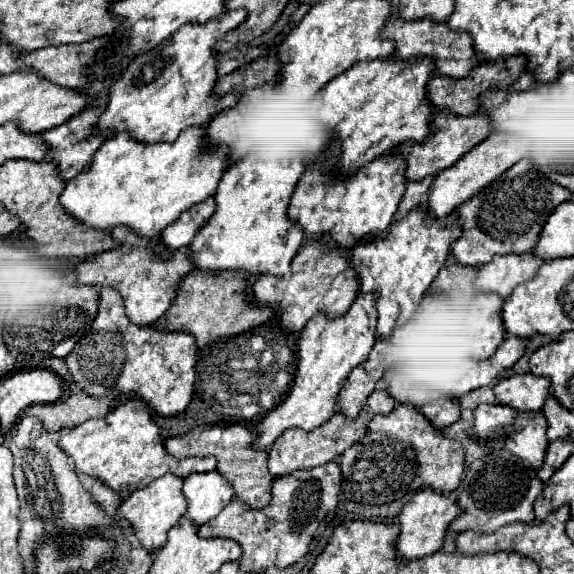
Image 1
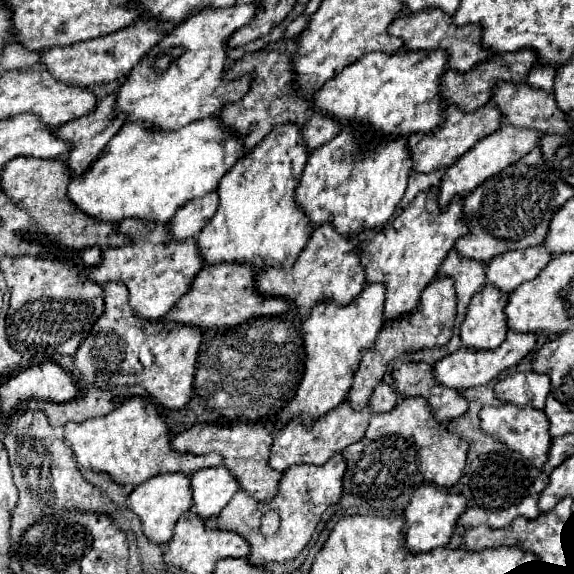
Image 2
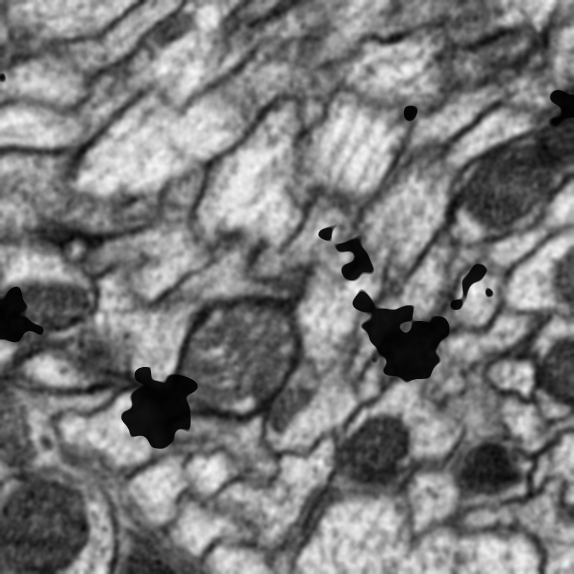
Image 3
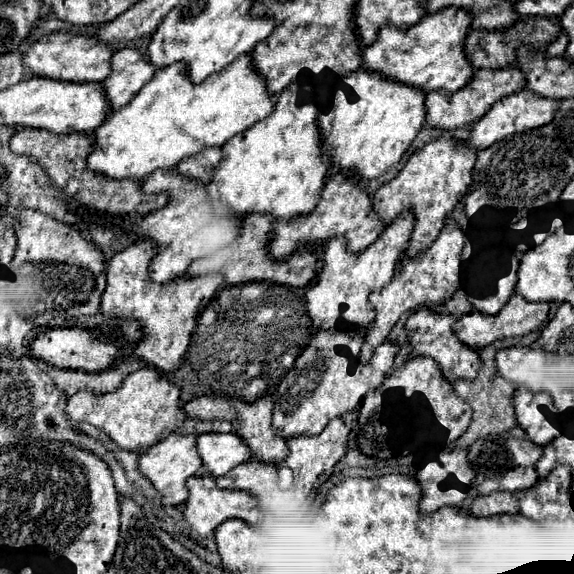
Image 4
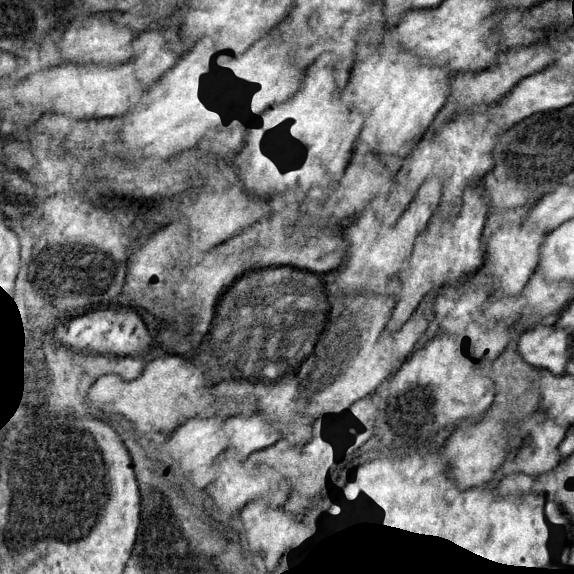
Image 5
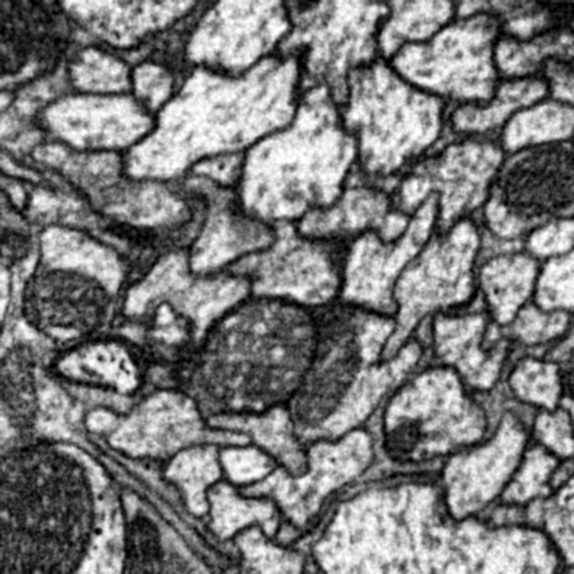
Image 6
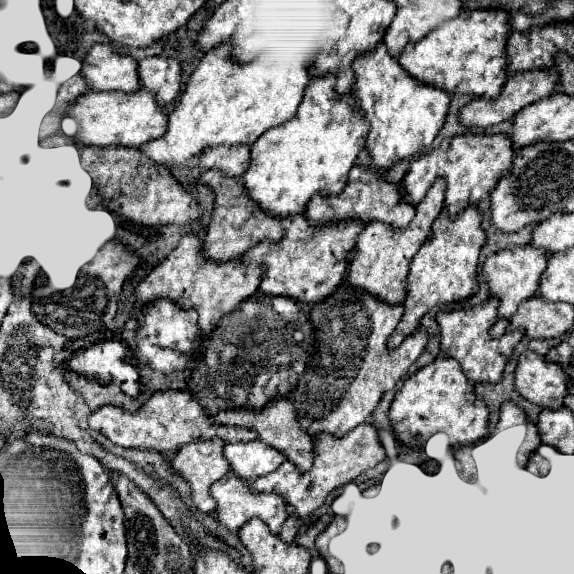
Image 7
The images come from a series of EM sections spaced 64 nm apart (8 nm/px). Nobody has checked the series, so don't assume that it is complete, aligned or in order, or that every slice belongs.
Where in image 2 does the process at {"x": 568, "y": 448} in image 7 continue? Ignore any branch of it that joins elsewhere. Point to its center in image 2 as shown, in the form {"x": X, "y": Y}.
{"x": 526, "y": 431}

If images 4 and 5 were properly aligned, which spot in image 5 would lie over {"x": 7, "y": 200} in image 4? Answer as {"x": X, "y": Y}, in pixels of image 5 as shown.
{"x": 25, "y": 189}

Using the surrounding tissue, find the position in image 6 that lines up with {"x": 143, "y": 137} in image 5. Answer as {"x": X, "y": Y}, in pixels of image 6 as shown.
{"x": 133, "y": 171}

